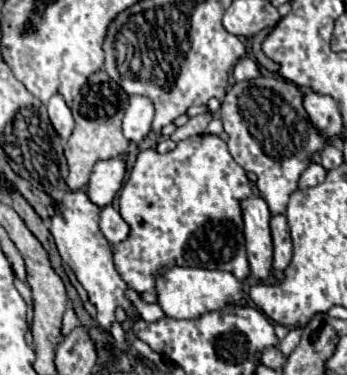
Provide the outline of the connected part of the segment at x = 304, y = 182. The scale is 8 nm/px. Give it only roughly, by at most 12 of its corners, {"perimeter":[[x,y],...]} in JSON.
{"perimeter":[[311,163],[299,179],[299,189],[325,181],[321,165]]}

